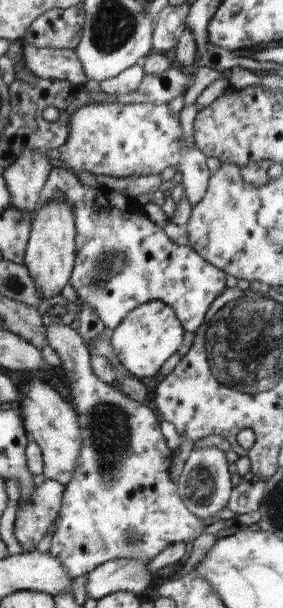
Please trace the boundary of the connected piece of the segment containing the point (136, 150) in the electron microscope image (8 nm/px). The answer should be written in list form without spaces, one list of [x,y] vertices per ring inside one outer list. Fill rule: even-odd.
[[[89,79],[84,88],[92,95],[93,101],[81,106],[70,116],[69,136],[60,149],[59,159],[66,163],[70,171],[78,173],[84,170],[94,175],[126,178],[132,177],[132,175],[160,174],[166,167],[172,166],[183,173],[181,183],[184,185],[188,201],[193,206],[202,201],[211,174],[208,166],[206,166],[208,157],[203,150],[185,146],[179,117],[169,111],[168,104],[119,104],[116,102],[110,104],[106,101],[102,102],[100,97],[104,93],[101,91],[99,82],[95,79]]]

